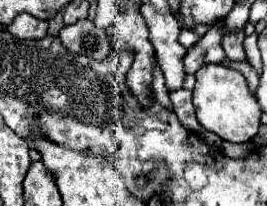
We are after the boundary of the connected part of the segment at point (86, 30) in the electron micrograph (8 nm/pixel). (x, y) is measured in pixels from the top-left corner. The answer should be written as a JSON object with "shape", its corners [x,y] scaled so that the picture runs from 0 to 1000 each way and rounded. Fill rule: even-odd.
{"shape":[[[333,92],[236,131],[221,150],[221,189],[228,189],[236,228],[258,238],[266,257],[296,257],[296,267],[341,277],[356,296],[386,296],[416,248],[393,141],[356,131]]]}

